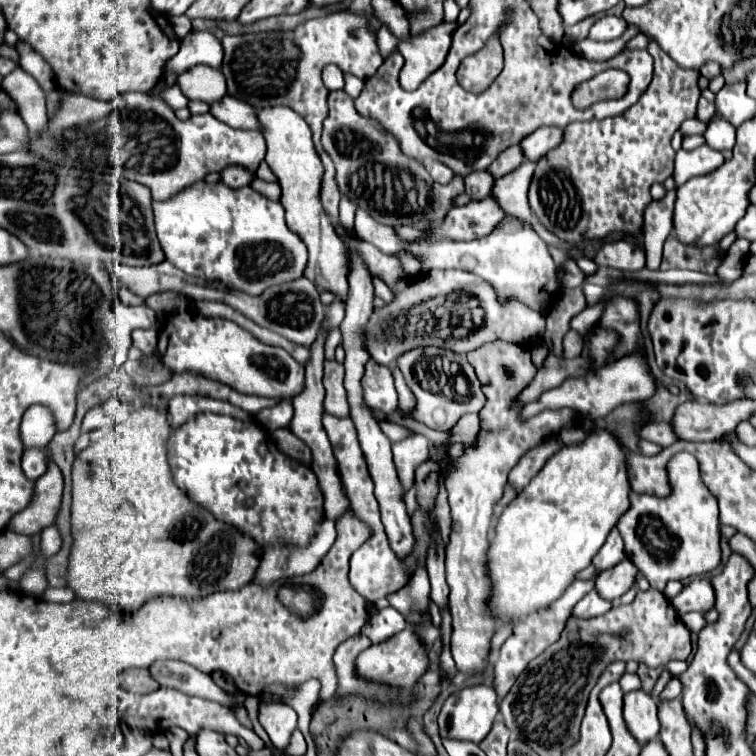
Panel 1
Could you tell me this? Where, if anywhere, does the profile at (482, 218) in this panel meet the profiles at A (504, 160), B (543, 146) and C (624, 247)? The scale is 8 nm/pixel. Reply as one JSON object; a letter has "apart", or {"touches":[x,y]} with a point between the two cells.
{"A":"apart","B":"apart","C":"apart"}

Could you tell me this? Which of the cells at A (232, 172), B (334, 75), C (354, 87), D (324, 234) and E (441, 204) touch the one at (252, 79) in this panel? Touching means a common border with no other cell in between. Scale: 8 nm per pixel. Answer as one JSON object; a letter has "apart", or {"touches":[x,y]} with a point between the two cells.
{"A":"apart","B":{"touches":[324,68]},"C":{"touches":[354,76]},"D":{"touches":[314,148]},"E":{"touches":[325,150]}}

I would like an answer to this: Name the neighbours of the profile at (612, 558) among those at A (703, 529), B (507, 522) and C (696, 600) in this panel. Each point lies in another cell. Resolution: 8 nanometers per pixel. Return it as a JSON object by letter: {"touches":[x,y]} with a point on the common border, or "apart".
{"A":{"touches":[622,542]},"B":{"touches":[603,544]},"C":"apart"}

